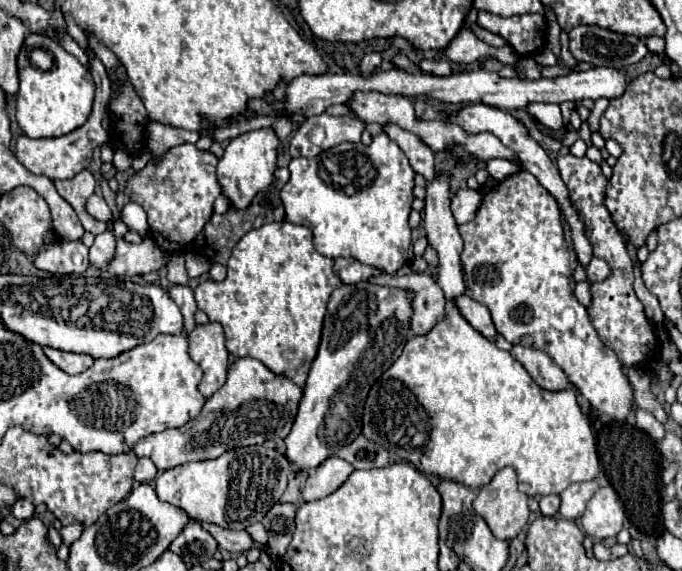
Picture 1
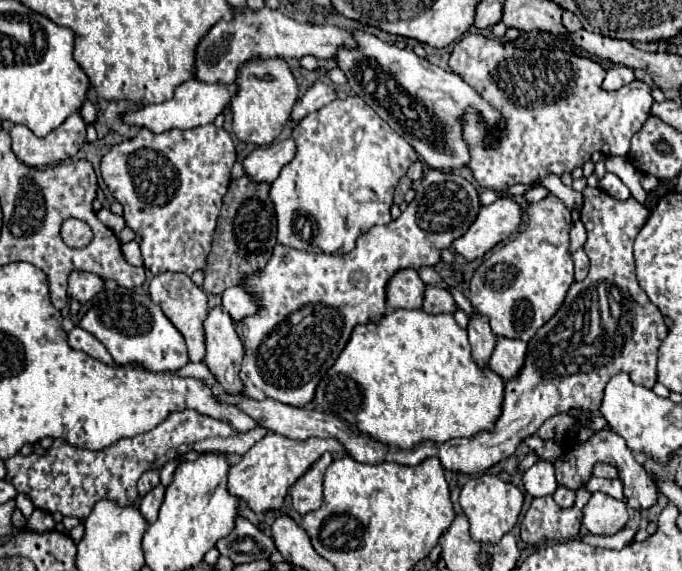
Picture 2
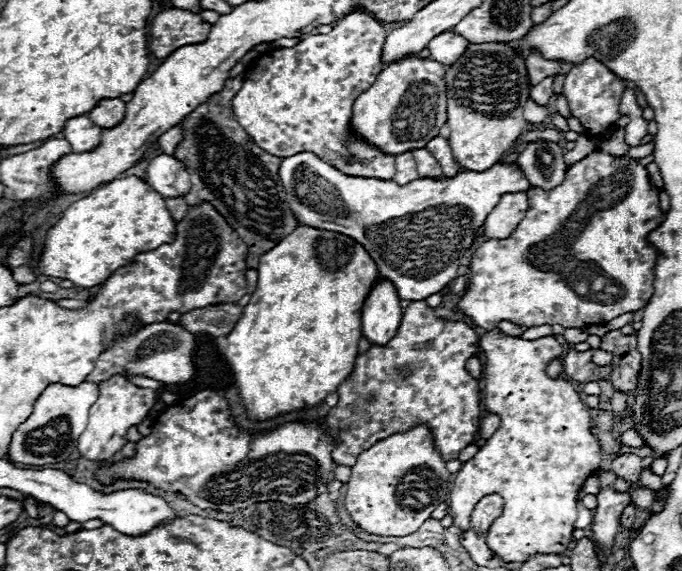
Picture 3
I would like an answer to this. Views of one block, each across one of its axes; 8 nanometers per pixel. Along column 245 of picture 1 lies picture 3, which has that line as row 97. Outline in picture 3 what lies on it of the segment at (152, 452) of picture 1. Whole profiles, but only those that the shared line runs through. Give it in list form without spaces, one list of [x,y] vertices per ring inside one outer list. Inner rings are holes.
[[[408,56],[402,62],[386,66],[376,82],[362,92],[352,108],[352,132],[362,140],[368,140],[384,154],[400,154],[414,148],[424,148],[432,136],[438,136],[440,128],[448,120],[446,106],[446,68],[434,60]]]

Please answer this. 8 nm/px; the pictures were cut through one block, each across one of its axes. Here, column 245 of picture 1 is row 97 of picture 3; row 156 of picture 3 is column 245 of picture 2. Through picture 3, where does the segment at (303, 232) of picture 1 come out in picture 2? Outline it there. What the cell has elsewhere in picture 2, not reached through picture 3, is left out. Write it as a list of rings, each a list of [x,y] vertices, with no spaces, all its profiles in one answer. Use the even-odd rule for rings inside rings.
[[[428,170],[416,190],[414,200],[416,202],[410,202],[400,218],[392,220],[388,226],[372,226],[366,234],[362,234],[356,242],[356,248],[348,254],[310,254],[278,244],[262,274],[252,274],[244,280],[244,286],[250,292],[258,294],[260,302],[260,312],[256,316],[250,316],[236,324],[236,332],[240,334],[244,350],[250,350],[244,354],[240,368],[240,380],[244,384],[242,392],[246,396],[252,396],[256,400],[274,398],[290,406],[306,406],[314,398],[316,384],[336,362],[340,348],[344,348],[344,344],[348,342],[352,328],[356,324],[366,324],[384,316],[388,280],[404,268],[434,268],[442,260],[442,250],[452,248],[452,242],[466,234],[480,212],[480,198],[474,184],[460,174],[442,170]]]

